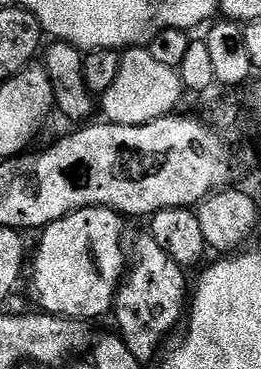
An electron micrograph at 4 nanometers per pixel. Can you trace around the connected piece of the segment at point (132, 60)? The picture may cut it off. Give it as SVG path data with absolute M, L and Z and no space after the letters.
M146 46L132 47L121 54L121 69L113 85L101 97L101 115L108 123L117 125L145 125L172 114L185 96L185 88L176 68L161 65Z

